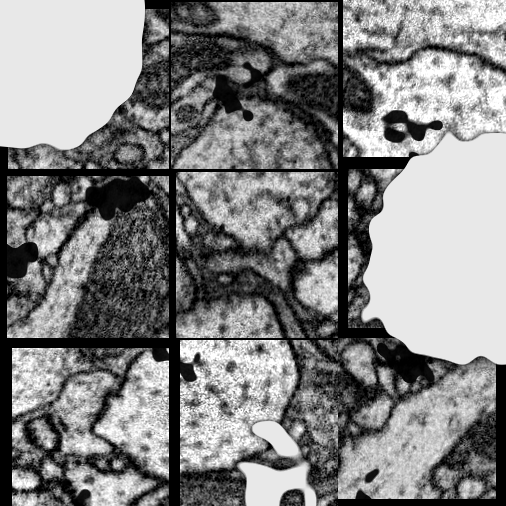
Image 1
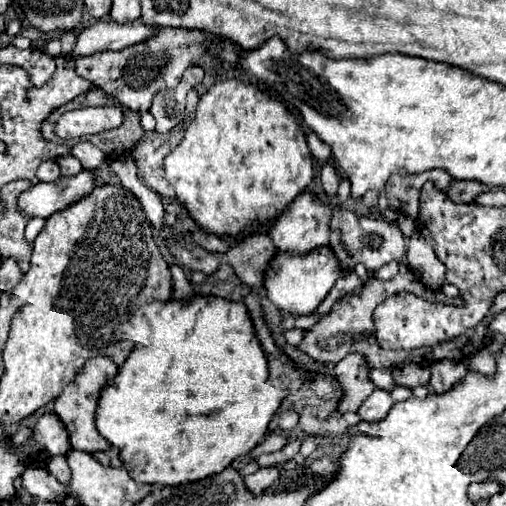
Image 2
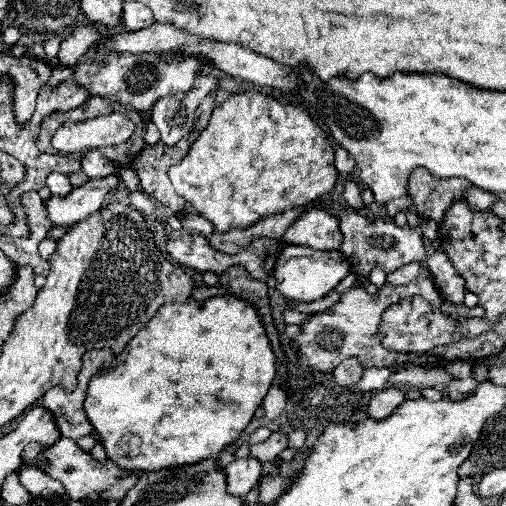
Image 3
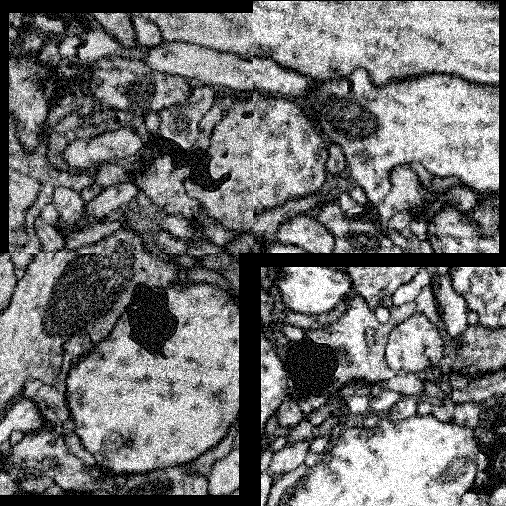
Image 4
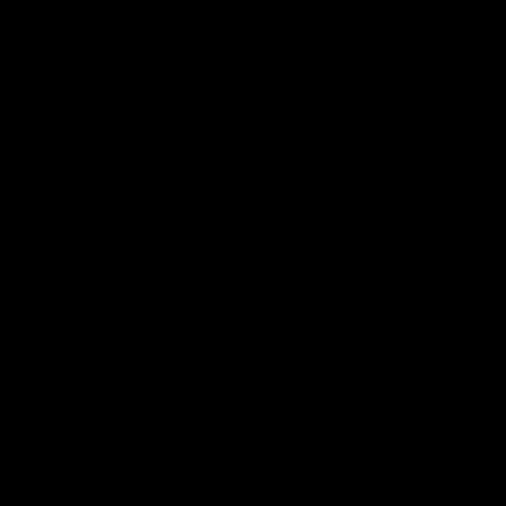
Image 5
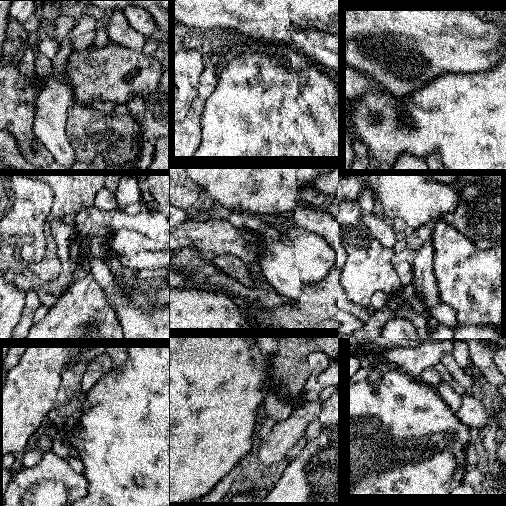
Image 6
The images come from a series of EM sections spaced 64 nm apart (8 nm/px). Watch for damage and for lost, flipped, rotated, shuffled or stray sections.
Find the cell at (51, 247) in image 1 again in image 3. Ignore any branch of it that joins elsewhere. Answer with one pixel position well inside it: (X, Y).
(63, 211)

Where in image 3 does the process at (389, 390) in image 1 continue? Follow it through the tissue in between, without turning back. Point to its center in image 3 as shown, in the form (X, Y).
(375, 379)

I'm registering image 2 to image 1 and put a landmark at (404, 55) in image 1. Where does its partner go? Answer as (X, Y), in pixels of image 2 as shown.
(366, 57)

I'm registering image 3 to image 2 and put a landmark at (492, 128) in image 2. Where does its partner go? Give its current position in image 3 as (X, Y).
(502, 138)

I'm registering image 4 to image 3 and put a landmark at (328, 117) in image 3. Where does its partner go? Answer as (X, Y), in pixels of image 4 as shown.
(318, 115)

